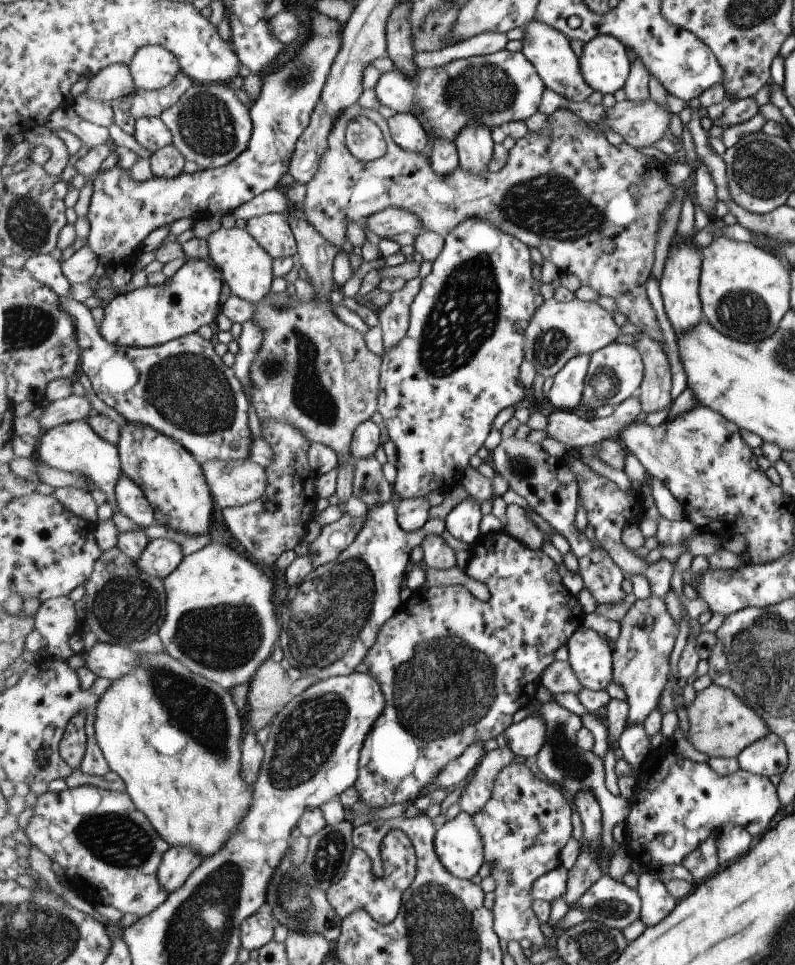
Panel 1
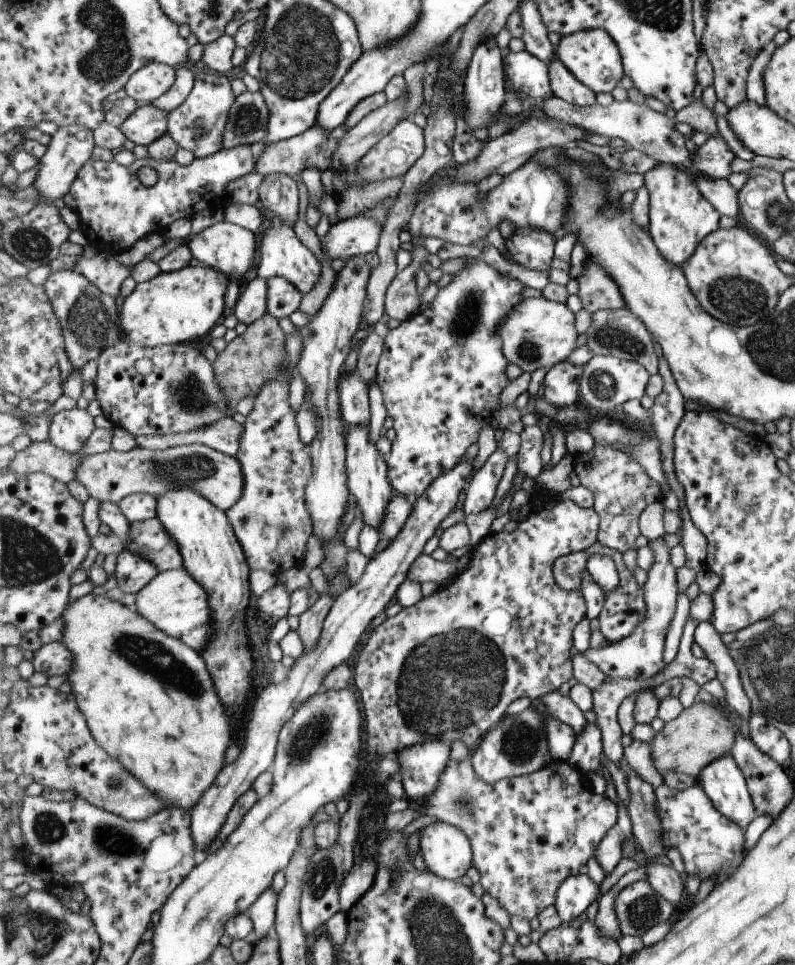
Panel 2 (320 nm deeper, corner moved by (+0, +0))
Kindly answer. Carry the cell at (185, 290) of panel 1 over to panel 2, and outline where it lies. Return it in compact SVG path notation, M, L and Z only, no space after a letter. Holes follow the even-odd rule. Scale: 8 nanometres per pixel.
M187 266L139 283L135 291L120 302L124 338L141 346L157 348L207 336L222 322L229 282L230 278L223 272L209 266Z

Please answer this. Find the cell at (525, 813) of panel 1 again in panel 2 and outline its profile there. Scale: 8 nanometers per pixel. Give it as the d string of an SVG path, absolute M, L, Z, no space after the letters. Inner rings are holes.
M471 755L469 758L465 758L463 762L455 762L455 760L449 760L449 764L447 764L447 768L445 768L445 772L441 774L441 782L439 782L439 786L437 786L437 790L427 798L427 802L424 802L422 805L423 812L425 812L425 815L428 816L435 816L435 818L439 818L440 822L445 822L448 824L451 824L451 826L455 826L456 828L459 828L460 830L463 830L465 832L465 835L468 836L469 839L472 840L472 848L474 853L473 858L473 867L479 871L481 874L480 876L480 884L484 891L486 891L491 897L497 899L499 901L500 905L508 912L509 916L515 916L523 918L524 920L530 921L533 920L533 918L538 919L539 914L543 912L543 910L546 910L549 906L554 906L555 902L557 901L557 890L559 890L559 886L569 878L569 876L576 876L579 875L579 872L581 872L581 868L583 866L586 866L587 862L591 860L592 857L594 857L593 854L596 854L597 848L601 845L601 842L604 841L605 836L609 833L609 830L612 830L614 827L618 825L618 816L619 816L619 808L618 804L615 802L611 802L609 798L605 798L601 794L601 791L598 791L595 789L592 780L590 778L587 778L584 774L582 774L576 767L573 767L569 761L560 761L560 762L551 762L549 766L546 766L544 768L541 768L541 770L537 770L537 772L533 772L533 774L525 774L524 776L515 776L515 778L505 778L502 780L499 780L497 783L487 783L485 780L481 780L479 776L477 776L477 772L475 772L471 760Z

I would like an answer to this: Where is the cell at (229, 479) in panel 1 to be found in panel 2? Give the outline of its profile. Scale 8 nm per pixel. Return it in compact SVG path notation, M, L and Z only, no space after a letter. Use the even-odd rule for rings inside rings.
M200 443L157 451L135 446L129 452L111 450L78 458L78 461L79 468L75 470L74 480L81 482L89 490L90 497L101 503L119 504L137 493L150 493L157 498L173 488L193 488L226 512L240 502L245 490L241 460Z

